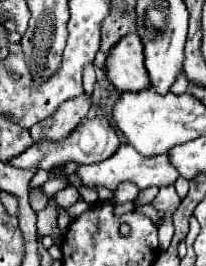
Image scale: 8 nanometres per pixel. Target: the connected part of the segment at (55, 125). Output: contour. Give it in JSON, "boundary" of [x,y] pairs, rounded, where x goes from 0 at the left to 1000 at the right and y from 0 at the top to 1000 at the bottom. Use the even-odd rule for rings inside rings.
{"boundary":[[[432,350],[374,357],[364,372],[325,372],[325,387],[286,395],[286,417],[267,417],[267,432],[248,432],[248,440],[170,462],[170,477],[150,477],[160,530],[199,530],[199,523],[296,530],[296,523],[316,523],[413,447],[432,402],[442,402]]]}

